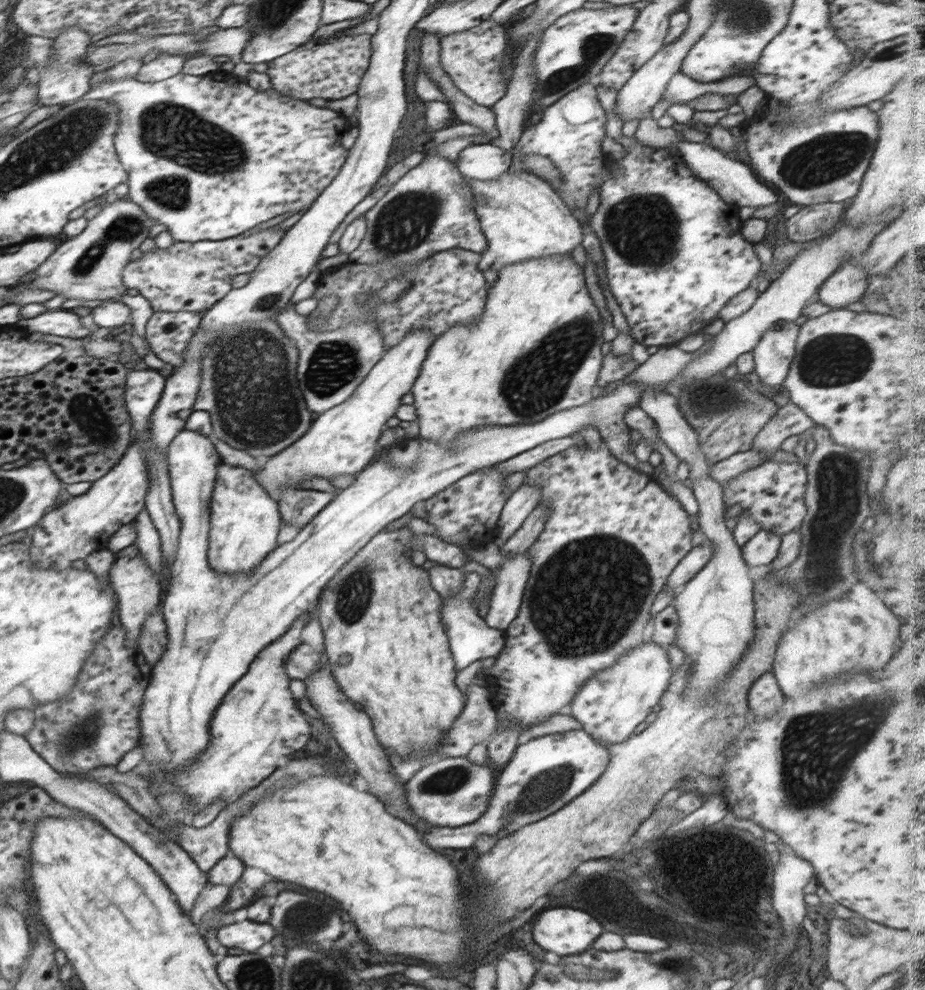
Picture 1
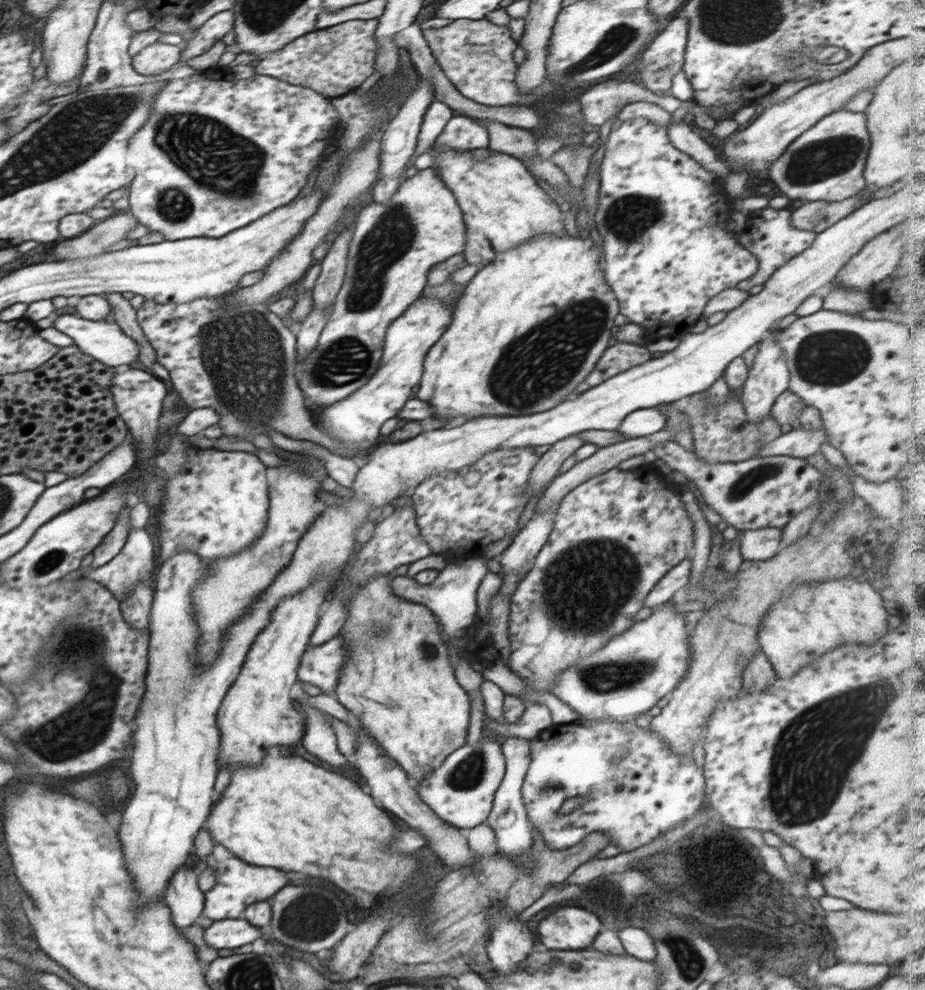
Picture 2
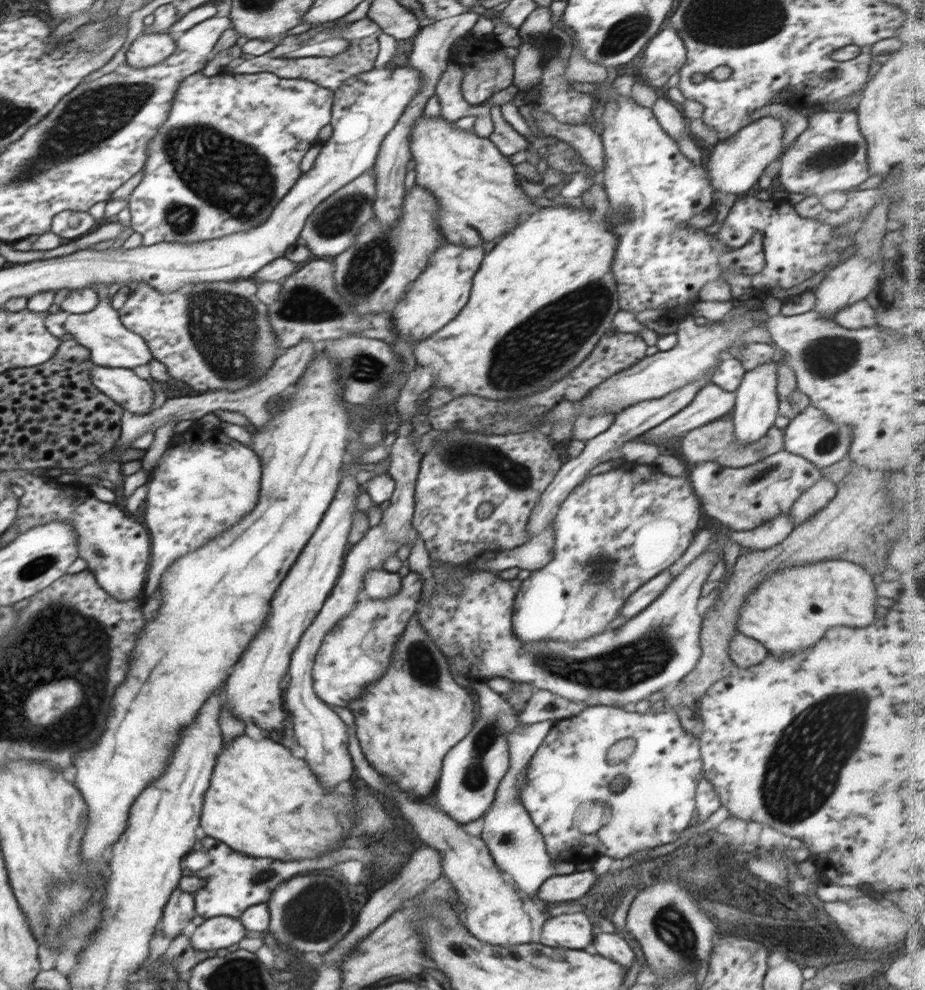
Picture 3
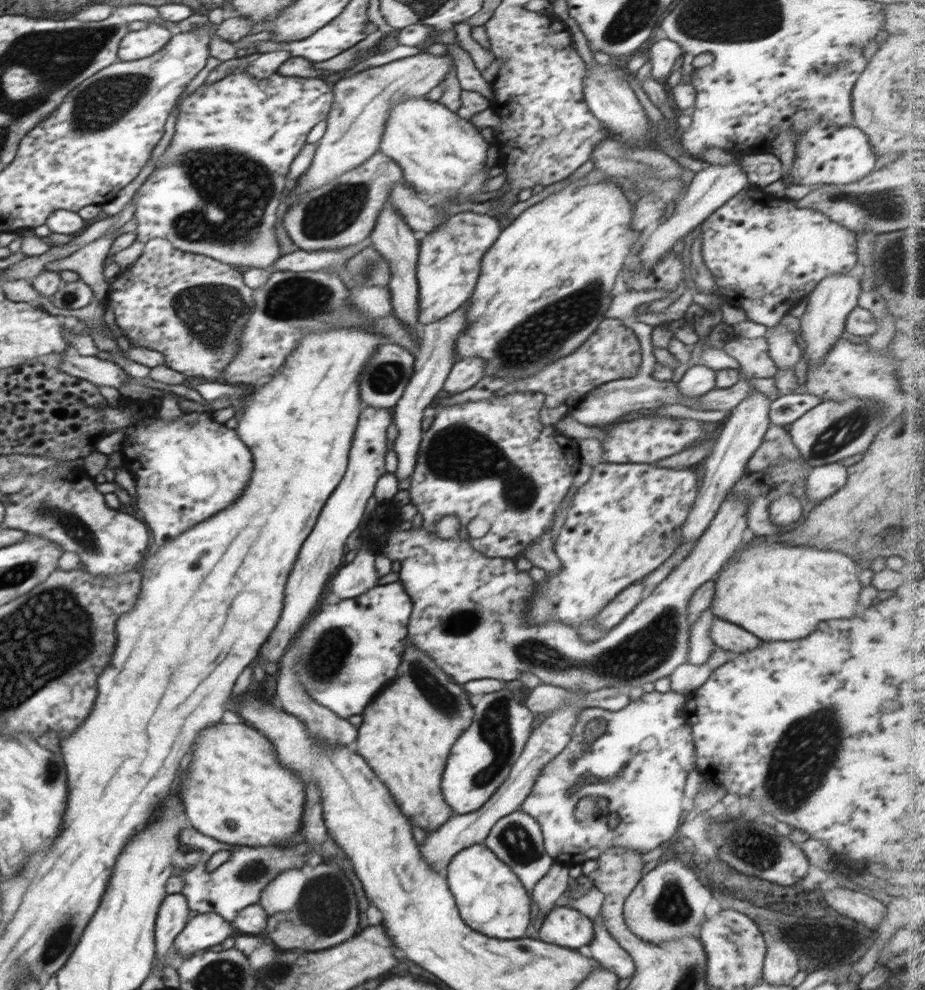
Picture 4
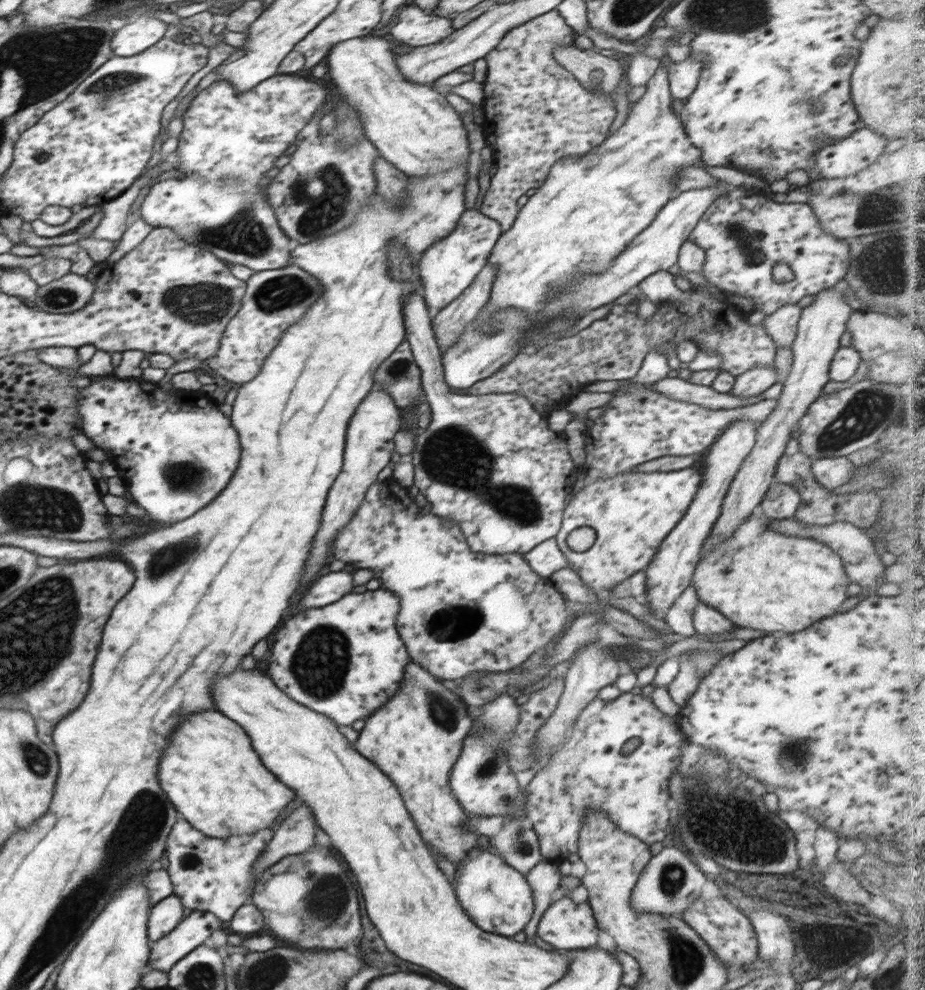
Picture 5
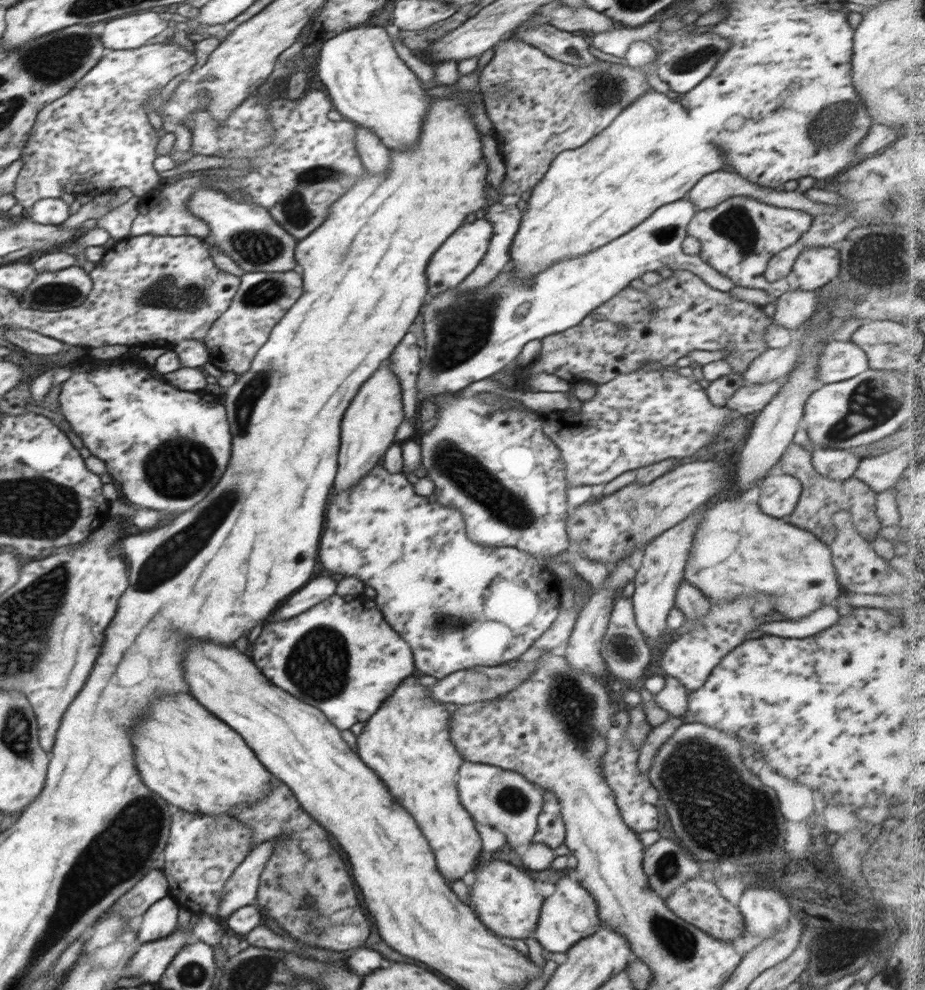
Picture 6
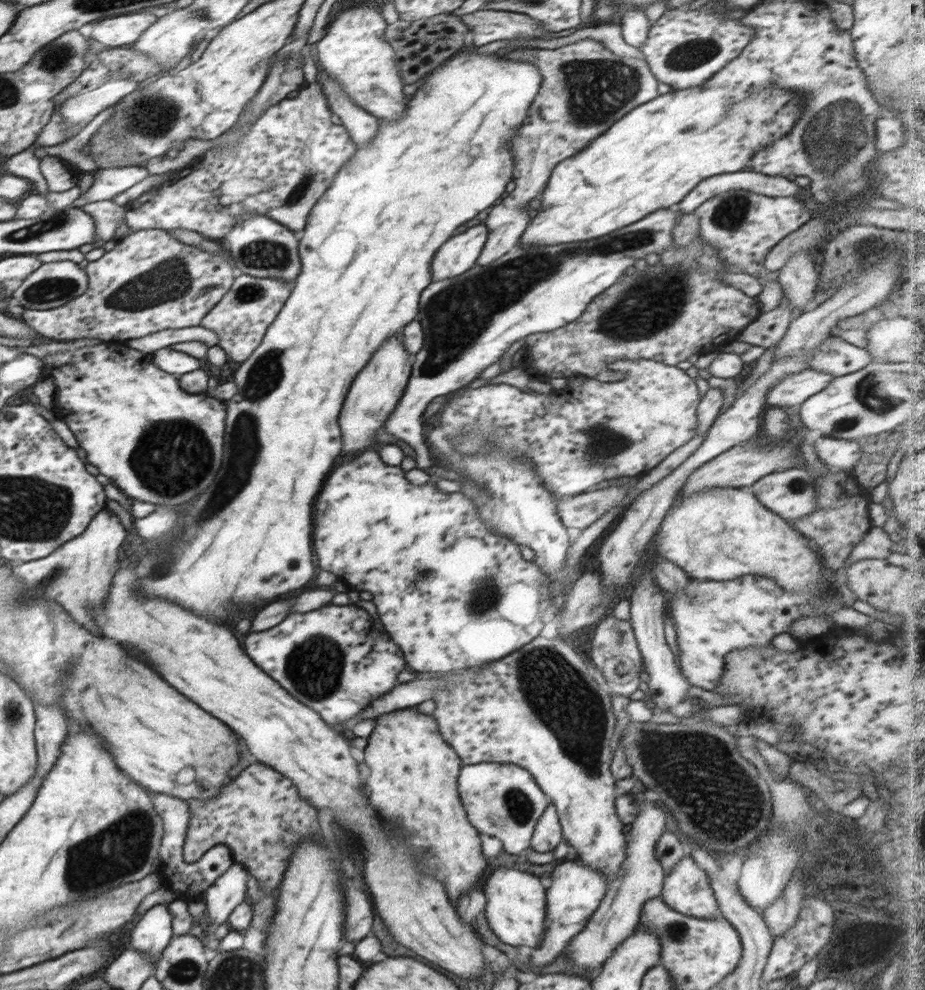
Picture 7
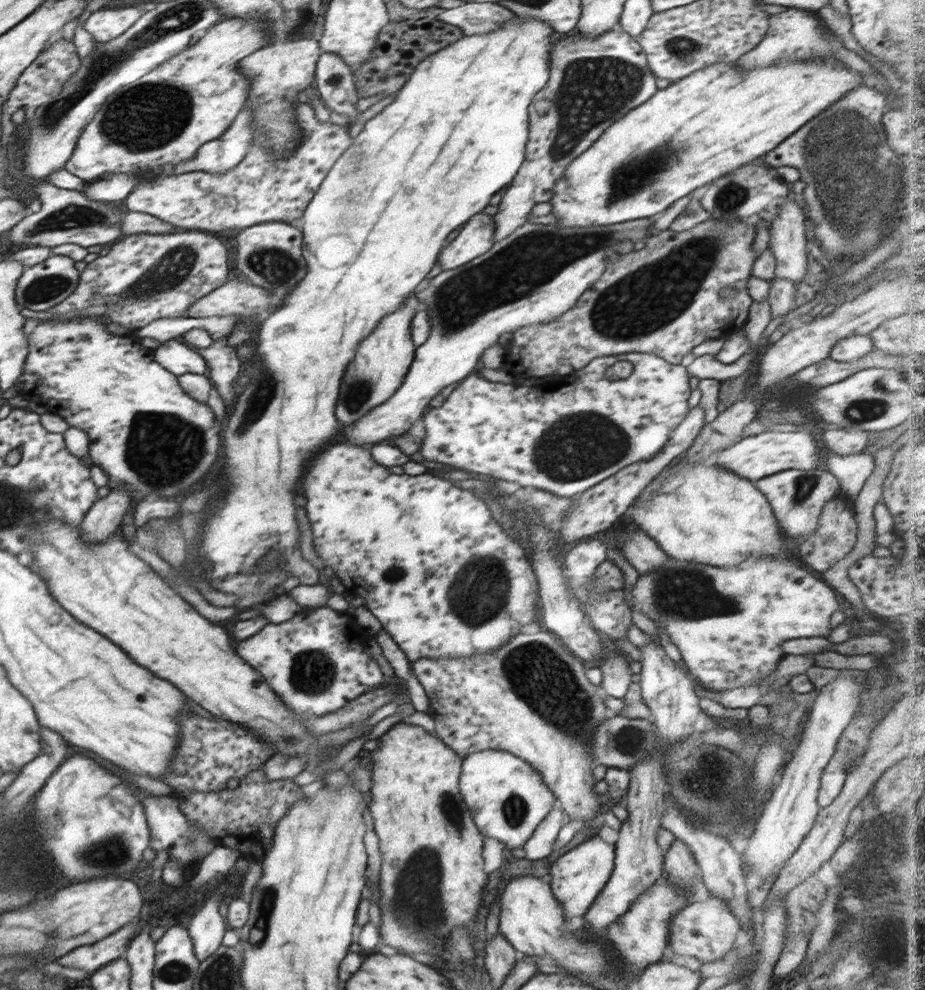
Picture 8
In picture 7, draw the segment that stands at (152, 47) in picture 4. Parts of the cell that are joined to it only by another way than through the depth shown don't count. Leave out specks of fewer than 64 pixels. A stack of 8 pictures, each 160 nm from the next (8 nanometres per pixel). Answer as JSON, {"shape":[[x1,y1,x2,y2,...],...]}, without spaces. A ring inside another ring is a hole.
{"shape":[[150,12,124,14,105,18,93,23,90,38,110,46,130,46,140,34,147,31,159,18]]}

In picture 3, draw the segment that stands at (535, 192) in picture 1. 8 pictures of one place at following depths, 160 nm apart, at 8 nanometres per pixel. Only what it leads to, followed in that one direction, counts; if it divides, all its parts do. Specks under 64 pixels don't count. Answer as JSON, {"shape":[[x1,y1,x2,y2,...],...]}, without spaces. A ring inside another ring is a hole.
{"shape":[[421,114,413,124,410,150,416,162,415,184,427,188,437,198,440,207,436,226,446,242,468,247,478,247,480,241,498,243,520,223,520,216,531,215,541,207,524,193,521,180,516,178,515,166,489,138,478,137,473,130,456,129,453,123,443,117,428,118]]}

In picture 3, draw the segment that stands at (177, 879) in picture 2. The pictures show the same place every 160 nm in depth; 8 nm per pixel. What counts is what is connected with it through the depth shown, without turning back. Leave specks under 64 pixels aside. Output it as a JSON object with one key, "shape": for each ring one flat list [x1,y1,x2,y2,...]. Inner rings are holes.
{"shape":[[174,889,163,910,161,918,162,936,176,938,180,933,191,928,195,916,195,896,193,893]]}

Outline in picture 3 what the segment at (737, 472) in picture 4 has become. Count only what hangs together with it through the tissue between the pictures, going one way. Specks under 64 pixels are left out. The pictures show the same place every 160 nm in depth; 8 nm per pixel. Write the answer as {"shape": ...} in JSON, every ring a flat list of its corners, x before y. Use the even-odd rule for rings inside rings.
{"shape":[[768,362,757,369,745,372,741,383,735,390,736,398,733,406,733,423,735,432,735,445,738,448,750,446,764,438,766,431,774,425,774,420,778,414,778,370,776,363]]}

